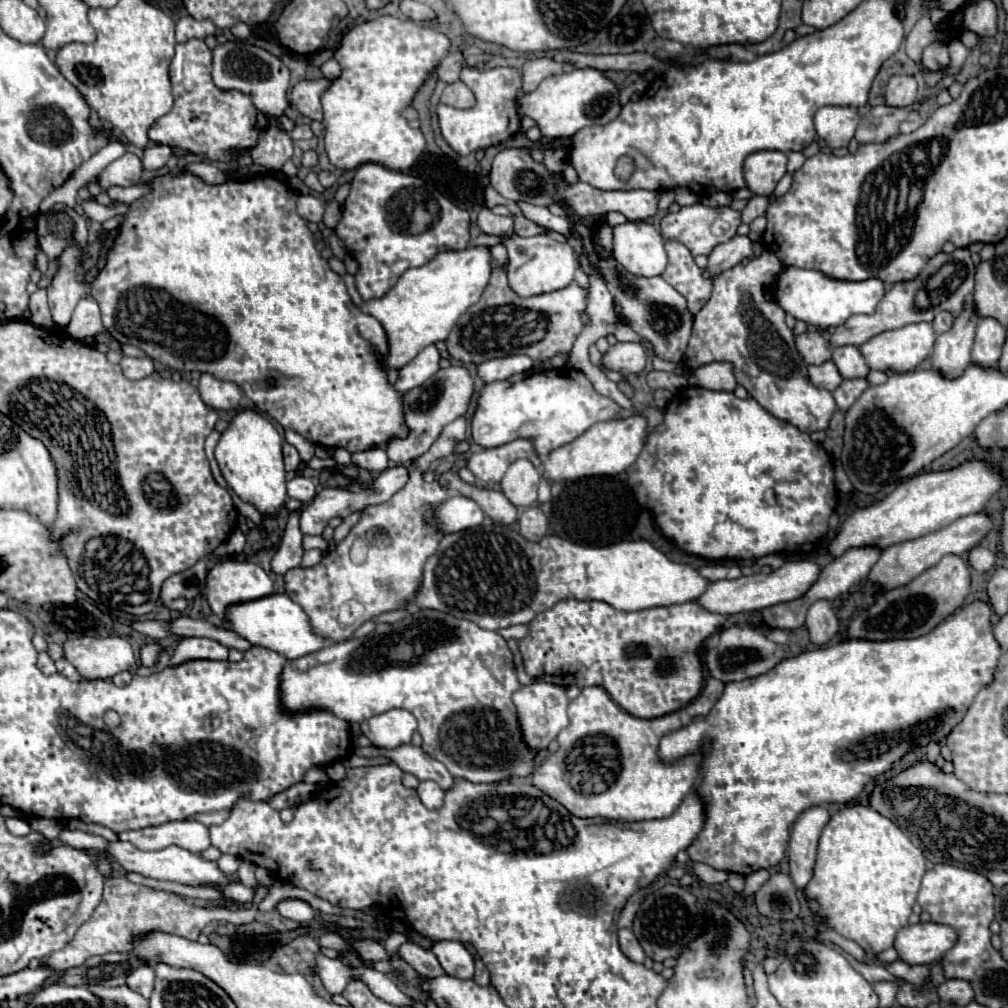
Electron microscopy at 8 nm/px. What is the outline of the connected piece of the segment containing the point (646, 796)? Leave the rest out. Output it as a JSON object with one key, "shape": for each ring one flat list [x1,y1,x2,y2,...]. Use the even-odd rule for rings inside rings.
{"shape":[[708,677,700,695,678,711,654,719,640,719,620,709,604,687,586,687,568,705,568,727,560,731,560,749,550,755,534,773,532,783,562,803,572,815,582,819,602,817,618,823,670,817,684,797,692,793,700,773,698,757,686,757,676,763,662,763,656,757,658,741,664,733,686,727,696,715,706,715,718,701,724,683],[578,789,608,789,602,793,580,793]]}

